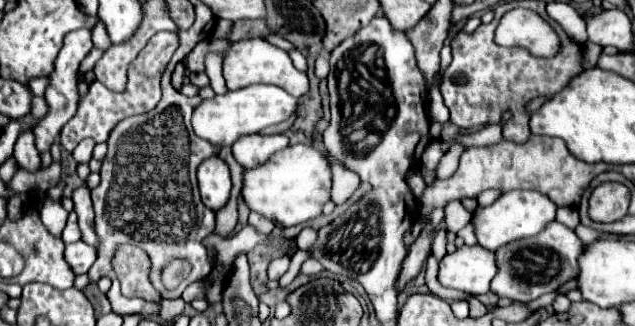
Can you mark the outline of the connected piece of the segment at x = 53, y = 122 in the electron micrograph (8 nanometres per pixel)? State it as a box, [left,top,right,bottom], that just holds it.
[33,30,93,154]

